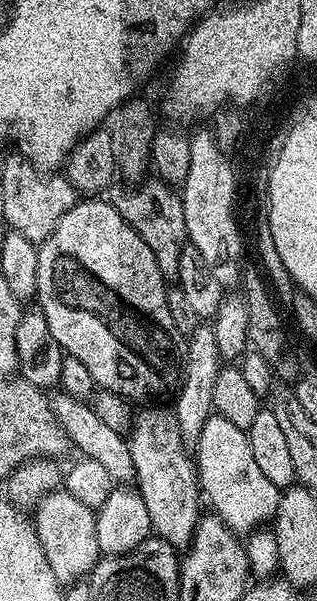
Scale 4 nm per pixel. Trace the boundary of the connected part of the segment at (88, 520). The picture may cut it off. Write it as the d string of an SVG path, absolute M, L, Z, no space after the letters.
M57 488L51 490L34 508L34 525L42 552L46 552L50 572L54 572L61 584L71 584L91 575L102 557L98 548L96 510L93 507L74 500L68 490Z

